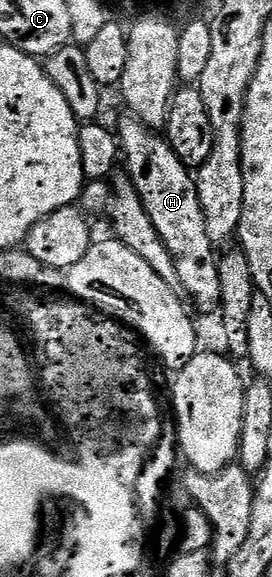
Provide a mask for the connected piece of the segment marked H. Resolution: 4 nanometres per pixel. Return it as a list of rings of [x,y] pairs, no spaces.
[[[127,119],[114,128],[120,142],[123,171],[134,182],[142,206],[146,206],[146,214],[150,214],[150,222],[154,222],[154,230],[158,230],[166,250],[170,250],[170,258],[174,258],[174,270],[178,270],[183,295],[188,295],[202,311],[215,313],[220,306],[220,266],[217,249],[210,242],[210,234],[206,234],[196,177],[157,129],[147,128],[138,119]]]

